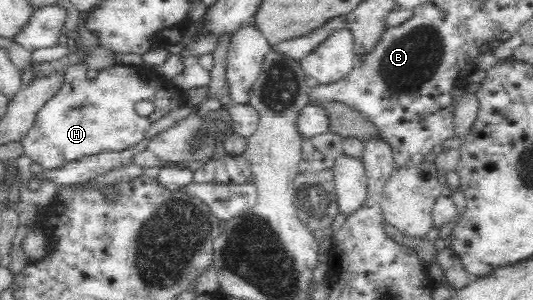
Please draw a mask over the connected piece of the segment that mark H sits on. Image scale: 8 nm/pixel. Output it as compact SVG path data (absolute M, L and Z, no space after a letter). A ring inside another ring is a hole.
M86 64L66 67L66 74L64 74L59 92L52 95L52 98L47 100L37 112L33 129L21 141L24 154L31 158L33 163L41 164L43 168L60 168L70 161L81 159L83 156L125 151L142 142L146 130L154 122L157 122L158 118L184 104L184 96L180 89L166 86L166 82L148 74L146 70L142 70L141 66L138 68L115 64L98 70L98 75L93 79L89 79L87 73ZM140 100L149 100L153 103L155 109L151 115L145 117L136 113L134 108Z

